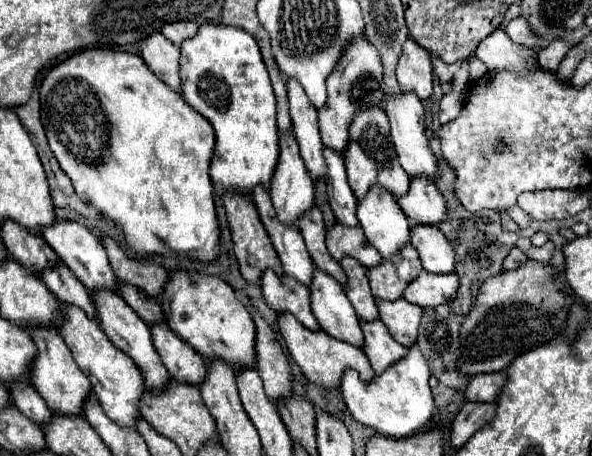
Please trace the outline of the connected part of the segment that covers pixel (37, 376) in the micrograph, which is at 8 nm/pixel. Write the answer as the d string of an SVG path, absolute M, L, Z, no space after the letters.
M35 329L31 331L31 335L39 349L35 357L35 367L31 369L33 387L39 391L39 395L45 399L47 407L53 413L67 415L67 417L83 417L83 405L87 403L87 397L91 395L91 383L75 365L63 337L55 333L55 329Z

